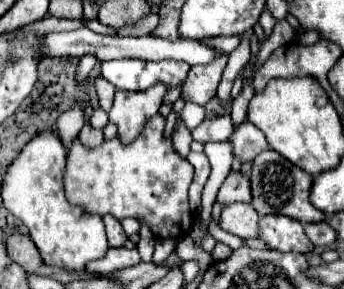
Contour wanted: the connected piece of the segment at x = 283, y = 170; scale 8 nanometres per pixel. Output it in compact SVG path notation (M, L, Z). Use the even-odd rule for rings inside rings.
M274 149L262 151L254 159L254 163L252 163L252 171L250 171L252 207L260 215L286 215L286 217L298 219L302 223L322 221L324 219L324 213L320 209L316 209L316 207L312 207L312 203L308 201L310 185L312 185L312 175L308 175L300 167L292 165L288 159L284 159Z

